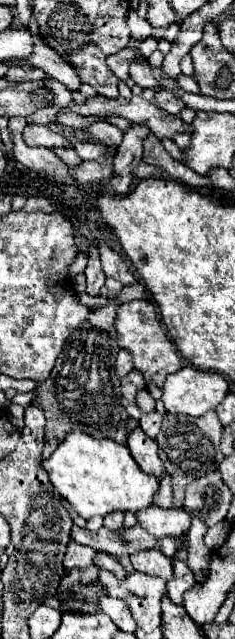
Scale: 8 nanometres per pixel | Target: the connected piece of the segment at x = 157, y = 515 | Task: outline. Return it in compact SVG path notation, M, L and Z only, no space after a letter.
M150 505L148 509L140 511L138 523L146 527L148 533L154 537L184 537L190 529L190 515L184 509L162 509L156 505Z

